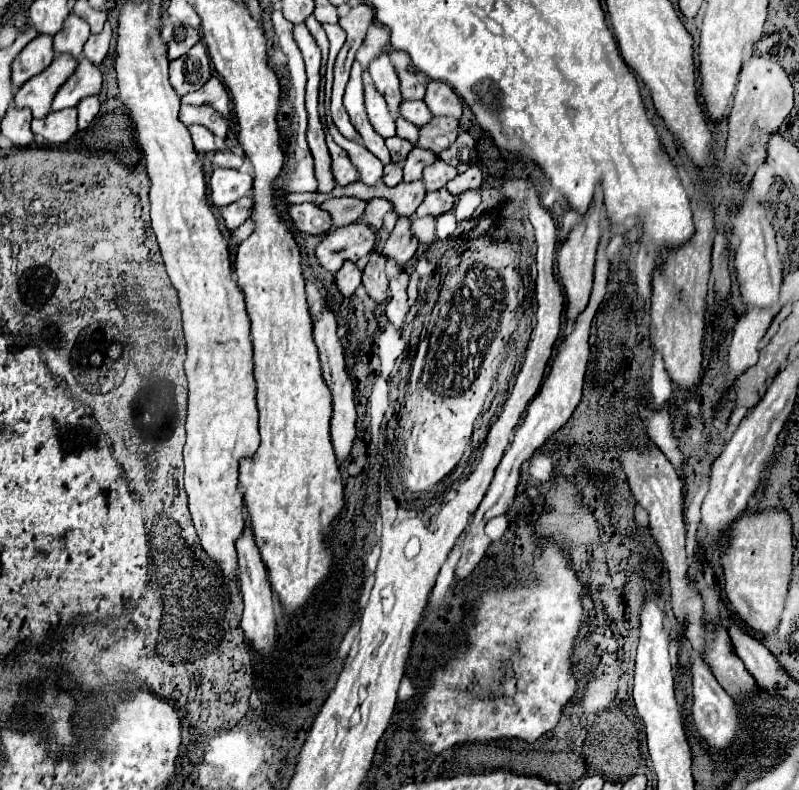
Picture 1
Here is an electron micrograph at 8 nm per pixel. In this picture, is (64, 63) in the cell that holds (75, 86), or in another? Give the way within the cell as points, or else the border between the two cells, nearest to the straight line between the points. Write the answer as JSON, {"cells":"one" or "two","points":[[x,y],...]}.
{"cells":"two","points":[[52,111],[51,106],[55,94],[65,84],[68,77],[75,73],[80,59]]}

